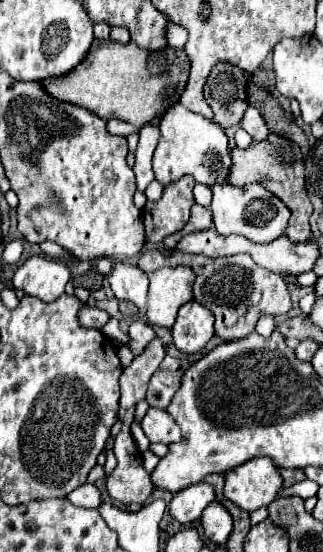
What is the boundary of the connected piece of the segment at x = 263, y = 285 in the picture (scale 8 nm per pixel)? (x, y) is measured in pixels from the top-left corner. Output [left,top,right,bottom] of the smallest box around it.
[137,249,291,341]

